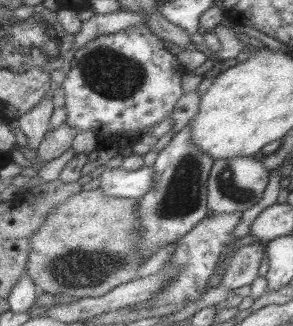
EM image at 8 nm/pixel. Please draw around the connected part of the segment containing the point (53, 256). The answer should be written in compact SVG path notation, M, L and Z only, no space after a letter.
M100 188L80 190L52 209L44 223L30 235L30 251L25 272L41 292L70 294L75 299L97 297L119 284L136 278L138 268L144 263L134 241L138 241L138 199L104 196Z

